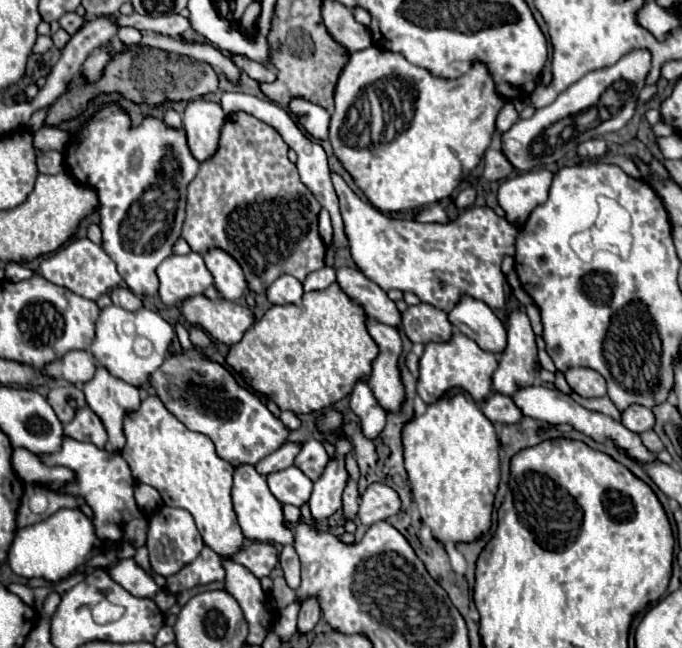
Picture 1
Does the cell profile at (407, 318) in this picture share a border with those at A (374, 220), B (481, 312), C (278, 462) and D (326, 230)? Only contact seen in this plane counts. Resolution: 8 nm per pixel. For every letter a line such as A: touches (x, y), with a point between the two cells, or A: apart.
A: touches (434, 306)
B: touches (449, 321)
C: apart
D: apart

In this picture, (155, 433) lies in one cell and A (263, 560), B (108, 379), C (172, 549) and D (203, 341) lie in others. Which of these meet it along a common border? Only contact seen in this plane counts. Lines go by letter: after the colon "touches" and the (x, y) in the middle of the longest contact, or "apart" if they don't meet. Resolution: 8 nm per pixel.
A: touches (236, 550)
B: touches (123, 421)
C: touches (192, 517)
D: apart

